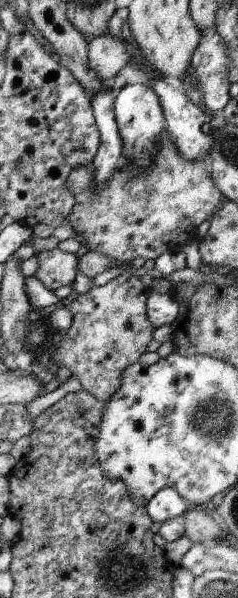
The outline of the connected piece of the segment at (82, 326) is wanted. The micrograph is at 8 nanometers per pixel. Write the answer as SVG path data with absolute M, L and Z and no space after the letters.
M126 271L103 286L94 285L88 294L92 290L98 293L98 308L86 308L85 293L70 304L72 326L66 334L66 346L62 342L54 358L76 374L74 377L78 378L84 391L93 394L100 402L106 402L120 388L122 372L148 351L148 341L155 331L153 323L148 320L146 304L152 291Z

